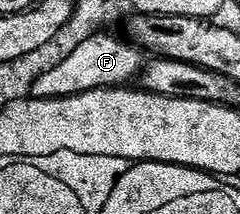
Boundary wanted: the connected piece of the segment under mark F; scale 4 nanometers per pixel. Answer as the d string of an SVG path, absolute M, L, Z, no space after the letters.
M97 33L88 37L88 41L81 42L60 65L44 73L35 83L33 98L67 99L73 95L83 95L86 91L122 89L133 84L130 82L133 79L135 82L141 76L144 66L142 48L121 34L120 36L106 34L110 33Z

